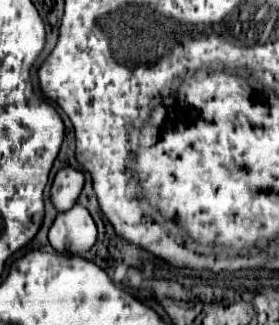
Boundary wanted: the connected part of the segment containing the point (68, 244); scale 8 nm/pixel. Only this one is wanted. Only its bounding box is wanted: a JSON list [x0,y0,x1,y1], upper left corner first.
[49,204,97,254]

